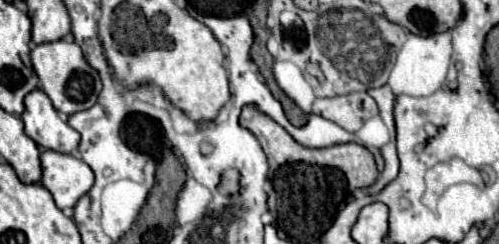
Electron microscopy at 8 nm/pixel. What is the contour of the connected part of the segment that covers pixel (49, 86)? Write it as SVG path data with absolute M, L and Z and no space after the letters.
M60 39L60 41L52 41L52 43L34 45L30 59L32 59L32 67L42 83L42 91L50 97L56 111L72 115L72 113L84 111L96 103L98 93L102 91L100 75L86 63L82 49L74 41Z

